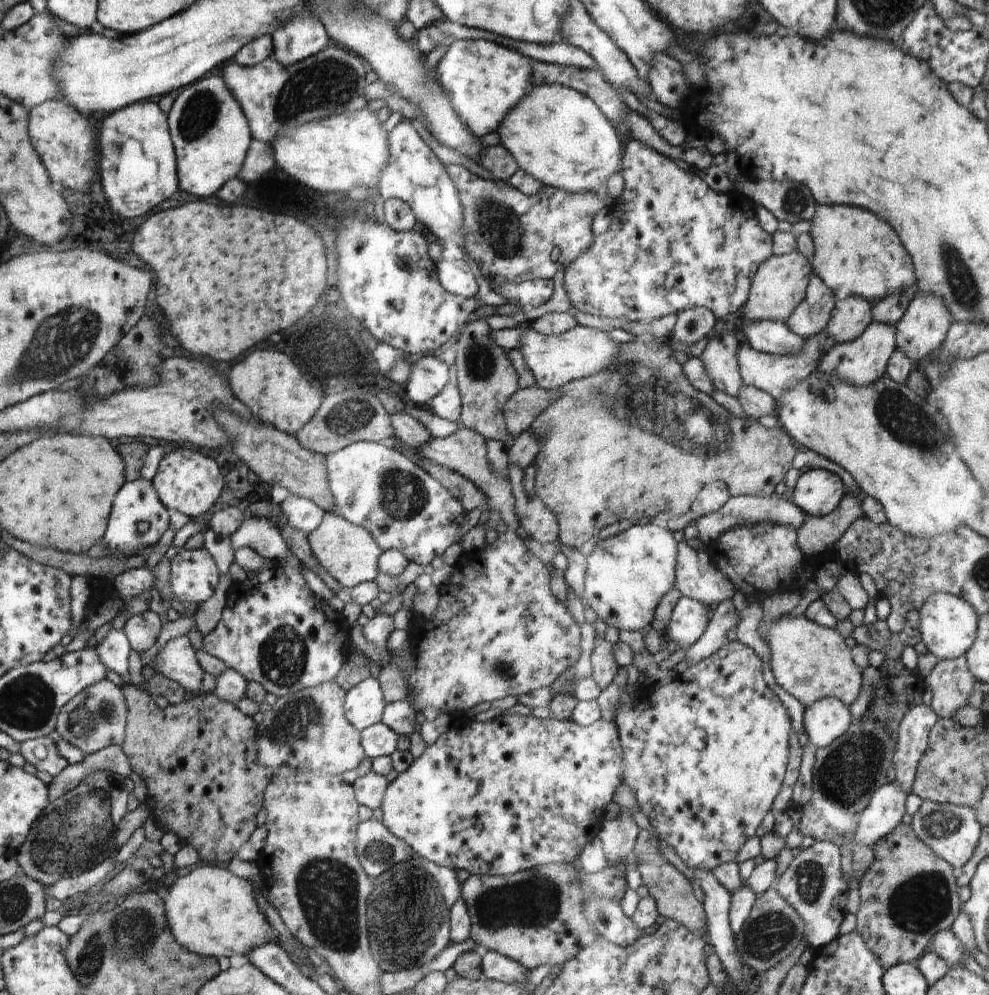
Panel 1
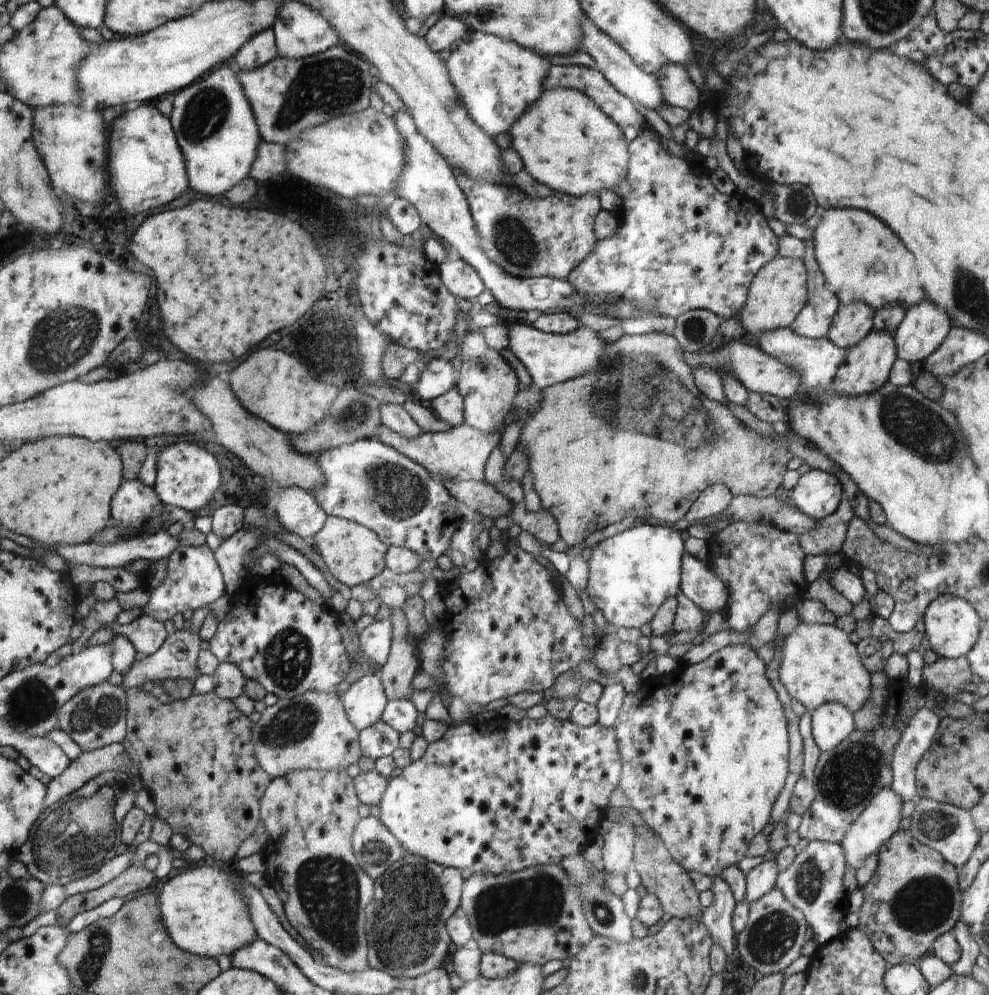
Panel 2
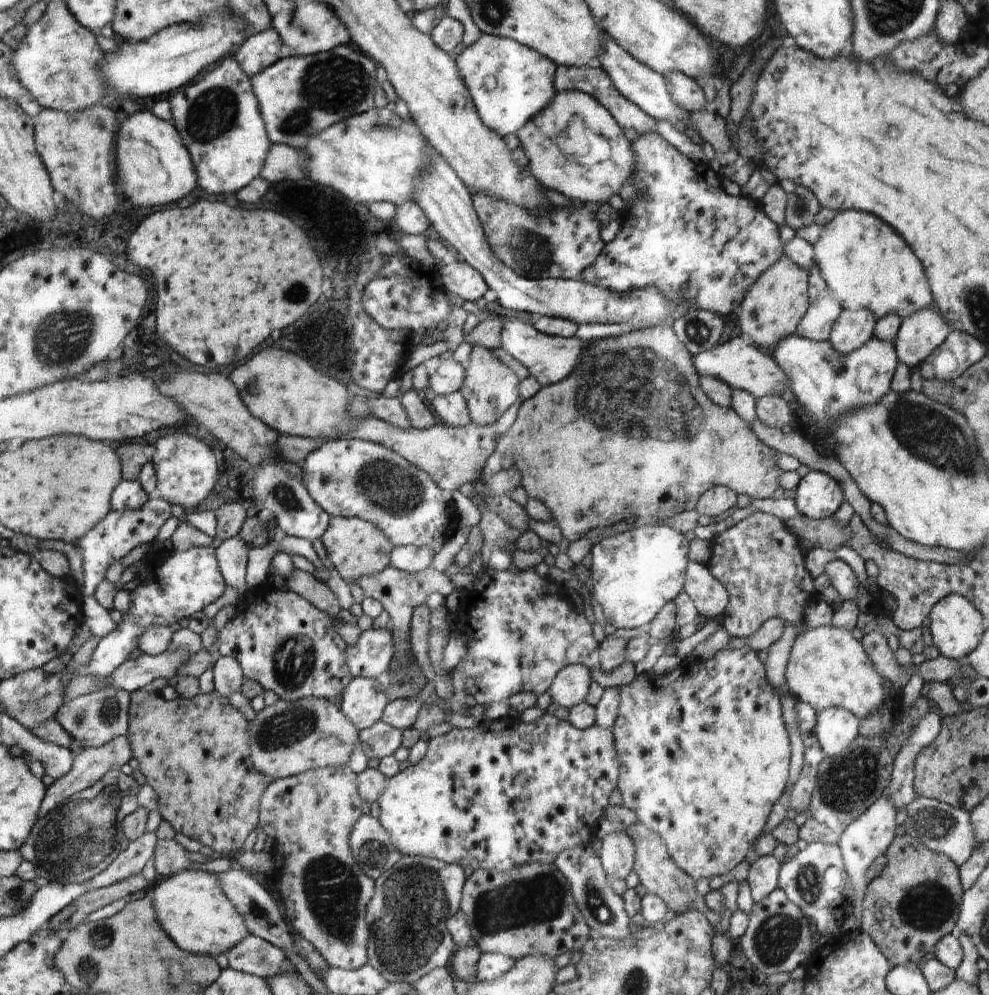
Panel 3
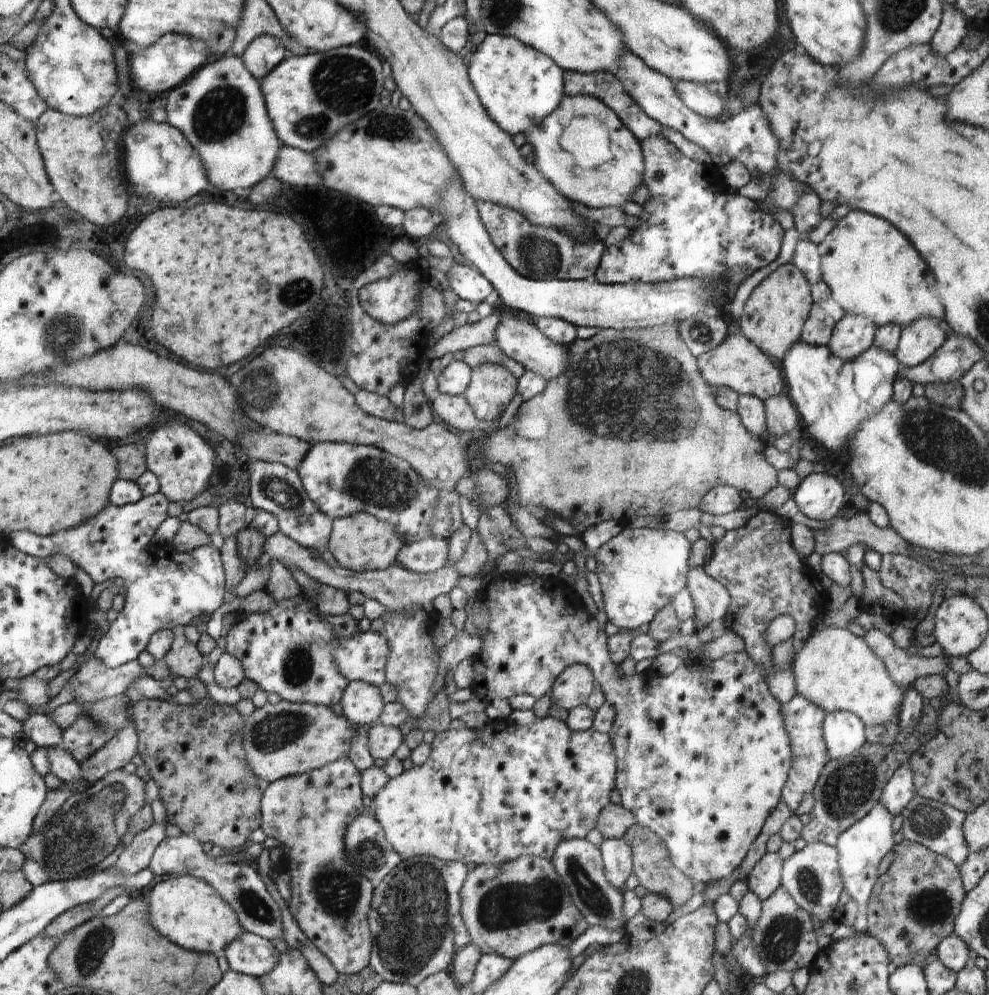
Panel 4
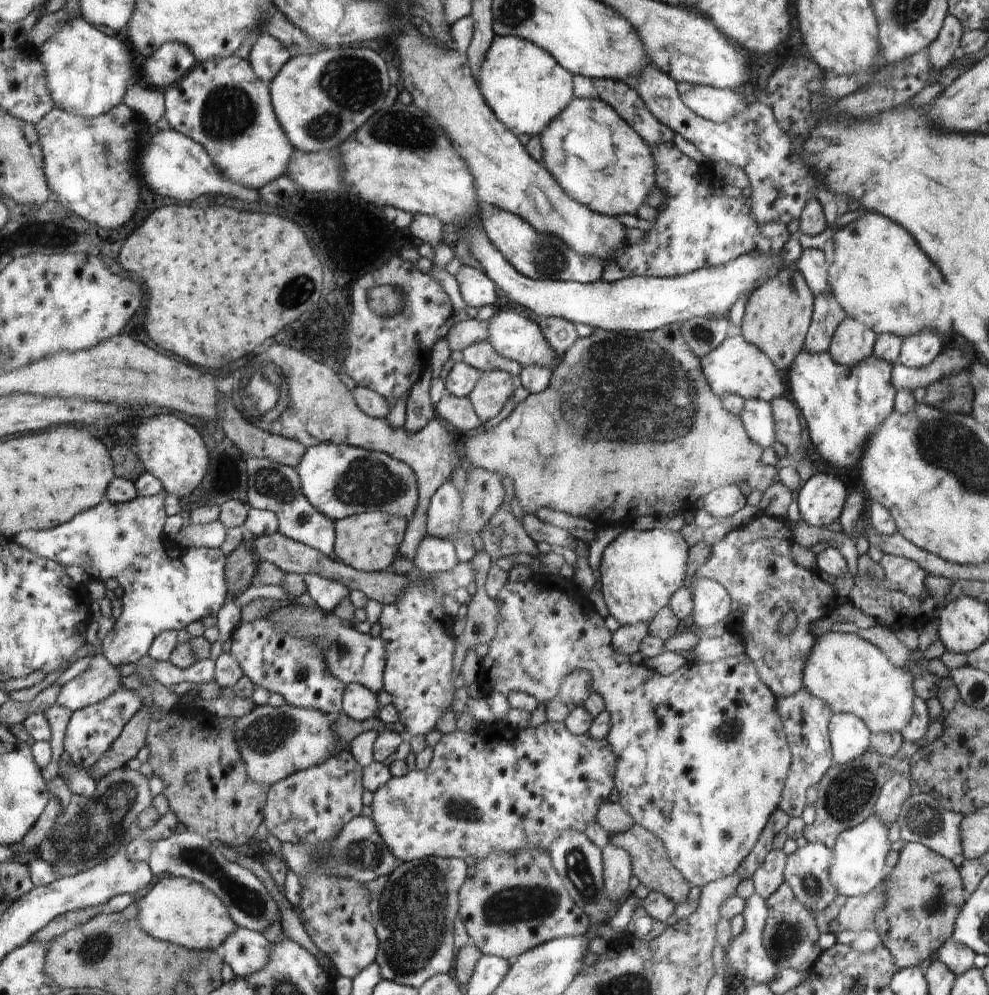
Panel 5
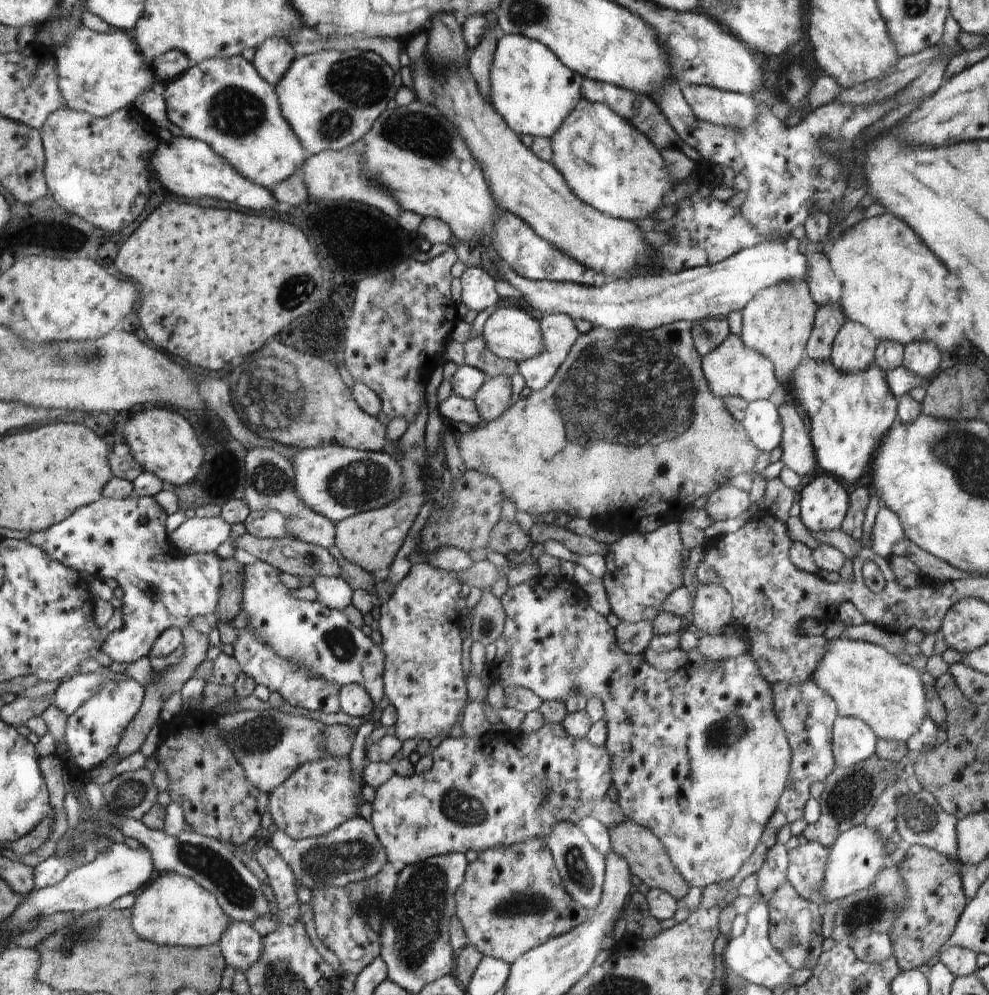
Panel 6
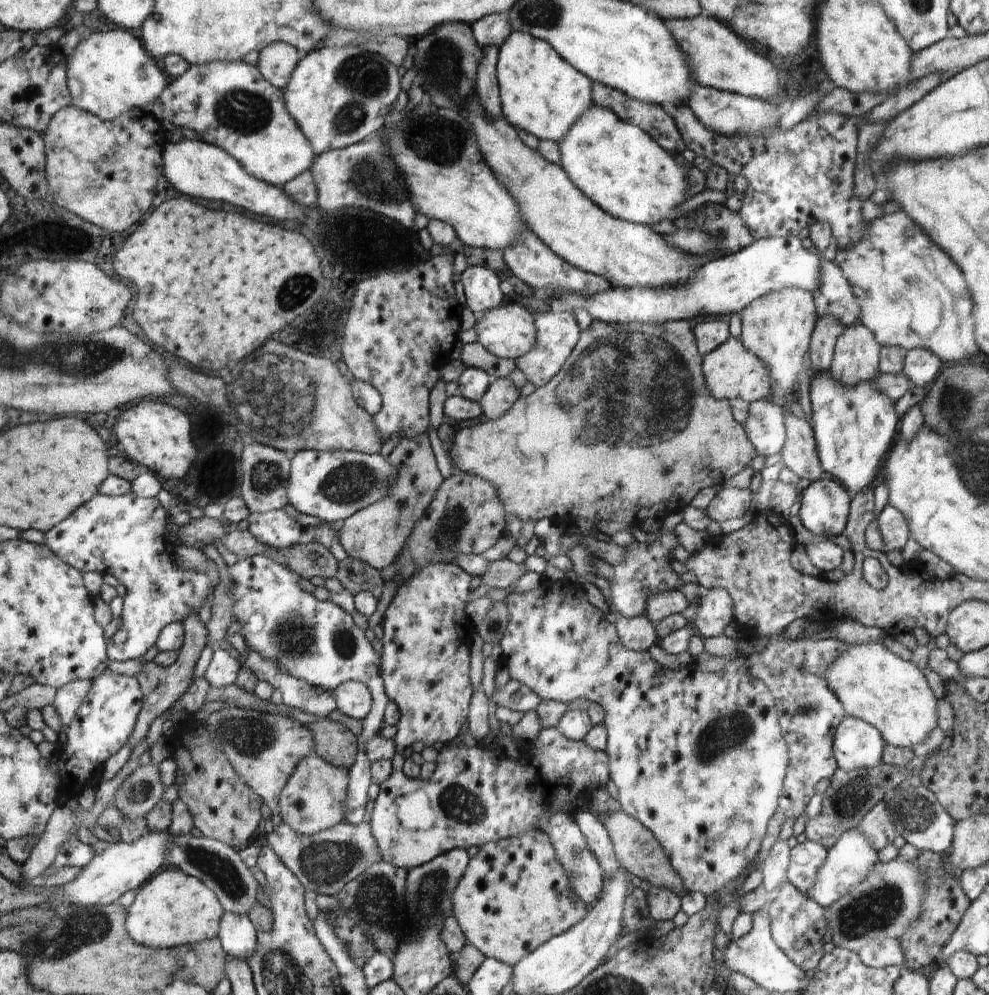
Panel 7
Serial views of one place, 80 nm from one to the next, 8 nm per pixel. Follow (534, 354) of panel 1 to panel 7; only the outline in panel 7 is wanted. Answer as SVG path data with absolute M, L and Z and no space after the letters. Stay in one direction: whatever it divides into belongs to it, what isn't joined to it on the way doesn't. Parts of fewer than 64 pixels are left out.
M512 303L485 311L478 316L478 342L494 356L516 360L537 347L537 325L534 316Z

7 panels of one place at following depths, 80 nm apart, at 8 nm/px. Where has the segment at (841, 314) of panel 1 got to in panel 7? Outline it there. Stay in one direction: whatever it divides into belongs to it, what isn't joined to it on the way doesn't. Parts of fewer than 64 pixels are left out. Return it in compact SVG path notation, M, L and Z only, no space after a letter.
M864 325L847 326L834 349L831 377L846 386L874 379L879 373L880 349L874 334Z

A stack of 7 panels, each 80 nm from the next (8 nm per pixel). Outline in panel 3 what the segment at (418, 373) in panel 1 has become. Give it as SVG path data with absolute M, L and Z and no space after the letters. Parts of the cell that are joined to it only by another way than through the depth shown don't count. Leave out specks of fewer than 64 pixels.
M442 359L440 365L428 376L428 390L438 395L449 395L459 390L465 377L464 365L454 359Z

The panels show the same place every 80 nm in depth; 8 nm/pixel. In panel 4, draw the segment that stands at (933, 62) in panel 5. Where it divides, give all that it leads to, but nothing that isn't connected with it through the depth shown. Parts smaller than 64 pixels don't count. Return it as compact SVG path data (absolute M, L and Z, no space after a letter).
M945 4L939 27L929 42L933 51L937 55L945 55L962 43L968 32L967 23L960 10Z

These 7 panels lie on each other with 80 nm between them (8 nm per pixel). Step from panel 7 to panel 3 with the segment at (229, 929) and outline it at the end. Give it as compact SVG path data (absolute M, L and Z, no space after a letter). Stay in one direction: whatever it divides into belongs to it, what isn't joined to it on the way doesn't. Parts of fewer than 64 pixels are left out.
M250 934L226 954L231 969L269 979L296 970L284 951Z

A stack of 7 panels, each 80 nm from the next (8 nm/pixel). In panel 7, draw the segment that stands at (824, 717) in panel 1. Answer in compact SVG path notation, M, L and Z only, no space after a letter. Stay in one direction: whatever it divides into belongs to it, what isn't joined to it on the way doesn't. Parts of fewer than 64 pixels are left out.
M846 715L833 736L833 753L842 770L869 769L881 761L886 744L880 731L869 722Z

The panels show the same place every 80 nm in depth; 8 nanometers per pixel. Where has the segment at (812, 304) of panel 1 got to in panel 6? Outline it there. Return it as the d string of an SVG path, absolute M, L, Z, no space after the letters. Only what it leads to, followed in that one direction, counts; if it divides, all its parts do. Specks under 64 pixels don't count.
M817 305L812 332L805 348L808 358L817 361L830 358L834 339L845 321L845 314L838 305Z

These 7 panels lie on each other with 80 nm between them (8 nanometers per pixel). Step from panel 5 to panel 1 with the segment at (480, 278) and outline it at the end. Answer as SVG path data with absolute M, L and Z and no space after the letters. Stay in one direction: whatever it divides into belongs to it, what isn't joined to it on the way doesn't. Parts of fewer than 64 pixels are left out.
M455 258L452 261L441 259L438 262L438 274L441 278L441 285L450 294L472 298L478 292L478 278L472 272L470 264L466 264L466 260L462 258Z

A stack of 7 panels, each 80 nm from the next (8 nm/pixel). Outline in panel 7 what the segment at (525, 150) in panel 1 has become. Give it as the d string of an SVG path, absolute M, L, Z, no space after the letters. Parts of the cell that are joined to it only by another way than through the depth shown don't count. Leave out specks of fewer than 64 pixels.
M594 102L592 108L570 128L566 138L558 143L558 148L560 151L558 165L564 168L572 182L601 207L602 211L610 213L614 218L641 225L654 224L654 218L660 220L664 216L670 216L674 223L682 223L674 219L674 208L684 200L690 164L682 164L675 160L675 156L666 152L637 124L623 120L612 109Z

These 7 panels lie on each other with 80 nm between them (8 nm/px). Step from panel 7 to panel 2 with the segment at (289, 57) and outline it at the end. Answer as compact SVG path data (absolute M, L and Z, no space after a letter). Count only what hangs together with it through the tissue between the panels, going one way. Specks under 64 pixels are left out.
M272 29L258 33L232 58L232 64L240 71L260 68L266 62L278 57L277 39Z

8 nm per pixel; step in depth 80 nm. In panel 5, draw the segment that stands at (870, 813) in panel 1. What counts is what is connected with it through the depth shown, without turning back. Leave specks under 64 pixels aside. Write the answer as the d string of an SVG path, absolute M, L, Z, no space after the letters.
M878 815L841 832L833 846L833 863L829 870L831 882L839 894L848 897L868 894L878 887L886 876L886 857L892 842L888 839L888 826Z

